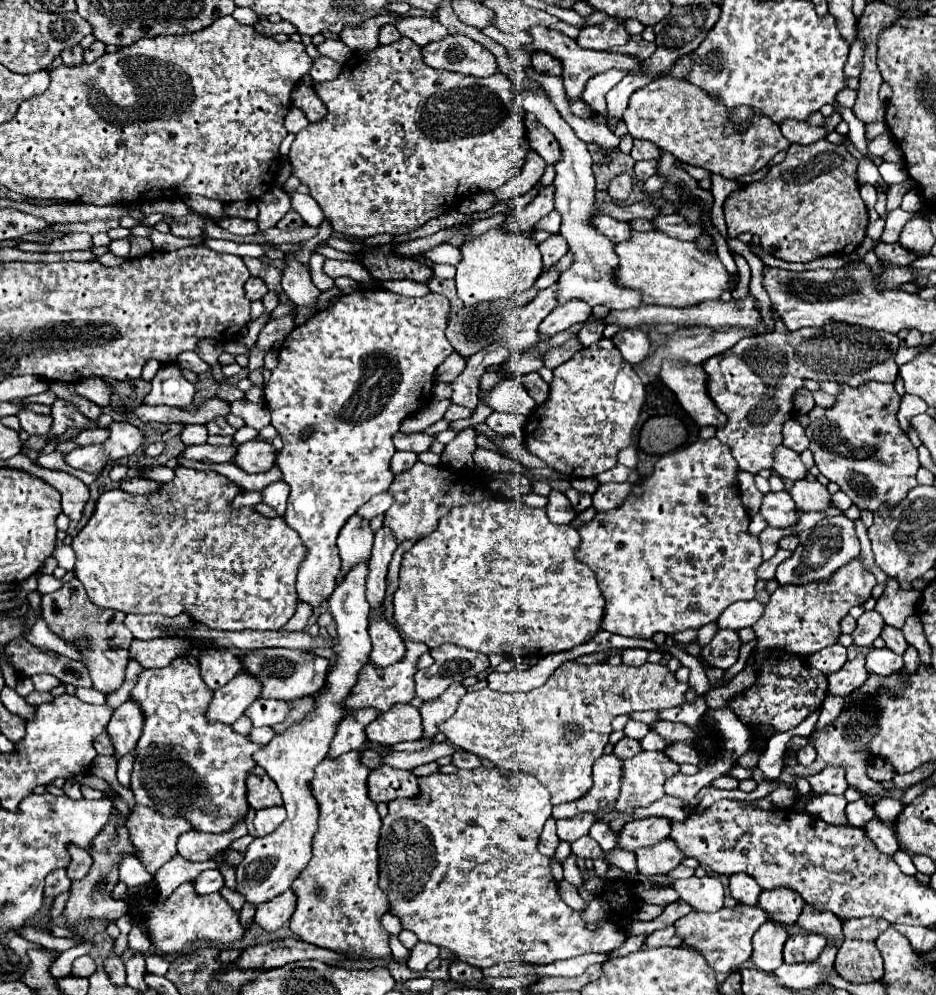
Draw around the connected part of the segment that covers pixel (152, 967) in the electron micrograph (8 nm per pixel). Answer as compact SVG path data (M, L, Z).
M148 954L146 956L146 970L148 972L154 972L158 976L166 976L168 966L170 966L170 960L164 958L162 954Z

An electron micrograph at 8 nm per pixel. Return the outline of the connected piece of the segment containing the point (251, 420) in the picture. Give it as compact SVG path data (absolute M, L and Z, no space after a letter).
M236 400L230 404L232 414L238 414L240 418L244 418L246 426L254 428L254 430L262 430L264 426L270 424L270 414L266 410L266 404L254 404L248 400Z

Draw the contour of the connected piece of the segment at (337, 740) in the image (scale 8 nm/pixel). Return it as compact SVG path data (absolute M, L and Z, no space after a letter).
M364 708L364 710L356 710L352 712L350 716L346 716L338 730L336 730L336 736L330 744L330 752L326 758L338 758L340 754L344 752L350 752L350 750L356 750L356 752L362 752L368 744L366 740L366 732L364 728L378 716L378 710L372 710L372 708Z

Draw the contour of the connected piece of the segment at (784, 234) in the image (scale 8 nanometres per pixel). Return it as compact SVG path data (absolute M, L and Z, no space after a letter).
M818 140L810 146L792 144L784 162L774 166L764 180L742 186L726 198L724 216L728 234L738 236L742 232L752 232L760 238L760 246L766 252L786 262L812 262L818 256L828 256L820 252L832 252L834 246L848 244L848 234L866 234L868 210L858 192L856 166L858 160L844 144L832 144L828 140Z

